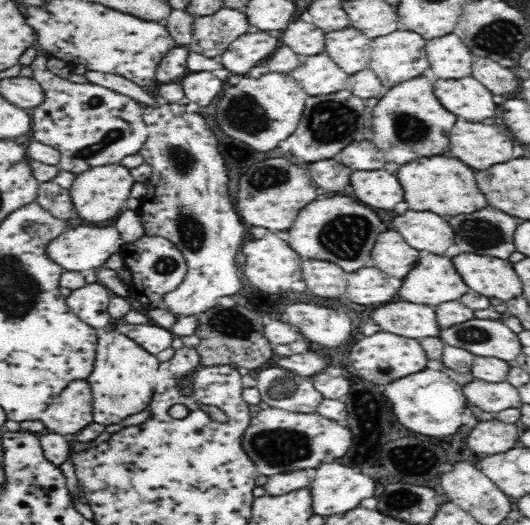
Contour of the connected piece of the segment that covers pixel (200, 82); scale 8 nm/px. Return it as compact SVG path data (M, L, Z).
M188 71L180 79L180 85L185 95L185 101L194 101L202 107L210 105L218 93L222 91L225 81L218 79L215 72L209 71Z

